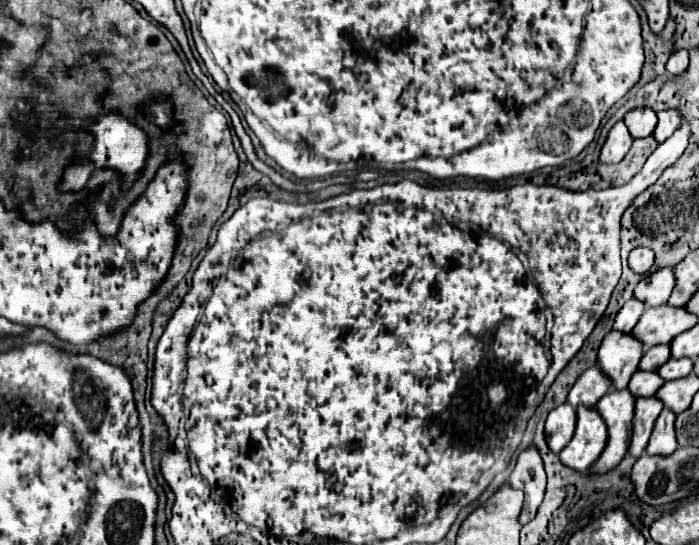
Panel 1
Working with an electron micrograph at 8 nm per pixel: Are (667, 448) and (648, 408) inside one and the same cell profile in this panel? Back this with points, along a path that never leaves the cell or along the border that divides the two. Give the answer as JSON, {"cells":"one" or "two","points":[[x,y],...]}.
{"cells":"two","points":[[645,452],[645,450],[647,450],[648,441],[651,439],[654,423],[656,422],[656,419],[658,419],[658,415],[660,415],[663,408]]}

